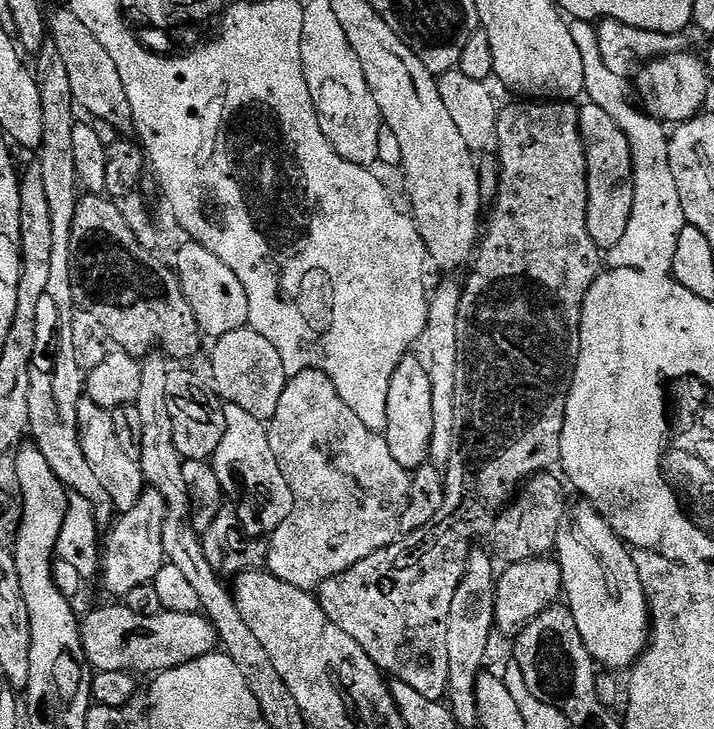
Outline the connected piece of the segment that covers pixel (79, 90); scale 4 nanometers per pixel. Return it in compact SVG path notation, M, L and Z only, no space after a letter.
M61 6L50 16L50 32L54 43L60 47L62 58L66 62L66 70L70 70L70 90L74 90L77 109L84 108L92 118L102 122L110 122L120 134L133 131L130 98L126 98L126 86L122 86L122 77L118 74L118 66L114 66L114 58L106 54L106 46L94 34L90 34L90 26L82 22L72 13L71 8Z

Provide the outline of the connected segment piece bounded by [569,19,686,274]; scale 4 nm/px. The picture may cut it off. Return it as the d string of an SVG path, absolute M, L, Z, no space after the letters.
M573 19L569 23L571 38L582 54L584 91L589 103L598 106L619 126L630 142L632 181L634 182L634 210L626 234L618 246L607 249L606 260L612 268L625 268L653 274L671 273L674 250L685 226L682 198L678 198L678 182L669 164L669 135L665 125L639 108L638 96L632 80L621 78L606 67L602 59L600 35L597 27L587 20Z

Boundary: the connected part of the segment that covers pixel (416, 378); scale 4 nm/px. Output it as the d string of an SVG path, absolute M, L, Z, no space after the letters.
M416 354L402 358L398 370L394 370L394 378L390 378L390 398L386 400L386 422L388 430L386 439L390 446L390 454L398 461L398 466L415 470L429 463L434 434L434 402L428 365Z

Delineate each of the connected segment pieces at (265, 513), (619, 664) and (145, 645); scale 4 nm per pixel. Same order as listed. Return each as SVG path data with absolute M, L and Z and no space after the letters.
M224 404L226 414L226 434L222 434L222 442L218 442L218 450L210 461L214 474L218 474L218 482L222 486L225 497L234 502L236 517L240 519L240 527L249 537L271 537L272 533L290 518L294 510L294 494L278 466L278 458L274 458L274 450L270 450L270 438L265 421L254 418L254 414L246 414L242 406Z
M587 502L573 507L570 522L560 529L554 549L562 570L563 599L574 614L578 634L597 665L608 670L631 669L650 643L650 609L629 545Z
M112 603L116 604L109 608L96 608L88 617L85 615L80 625L88 662L96 672L122 670L133 674L159 674L217 651L216 625L203 614L162 611L153 616L143 616L123 603Z

